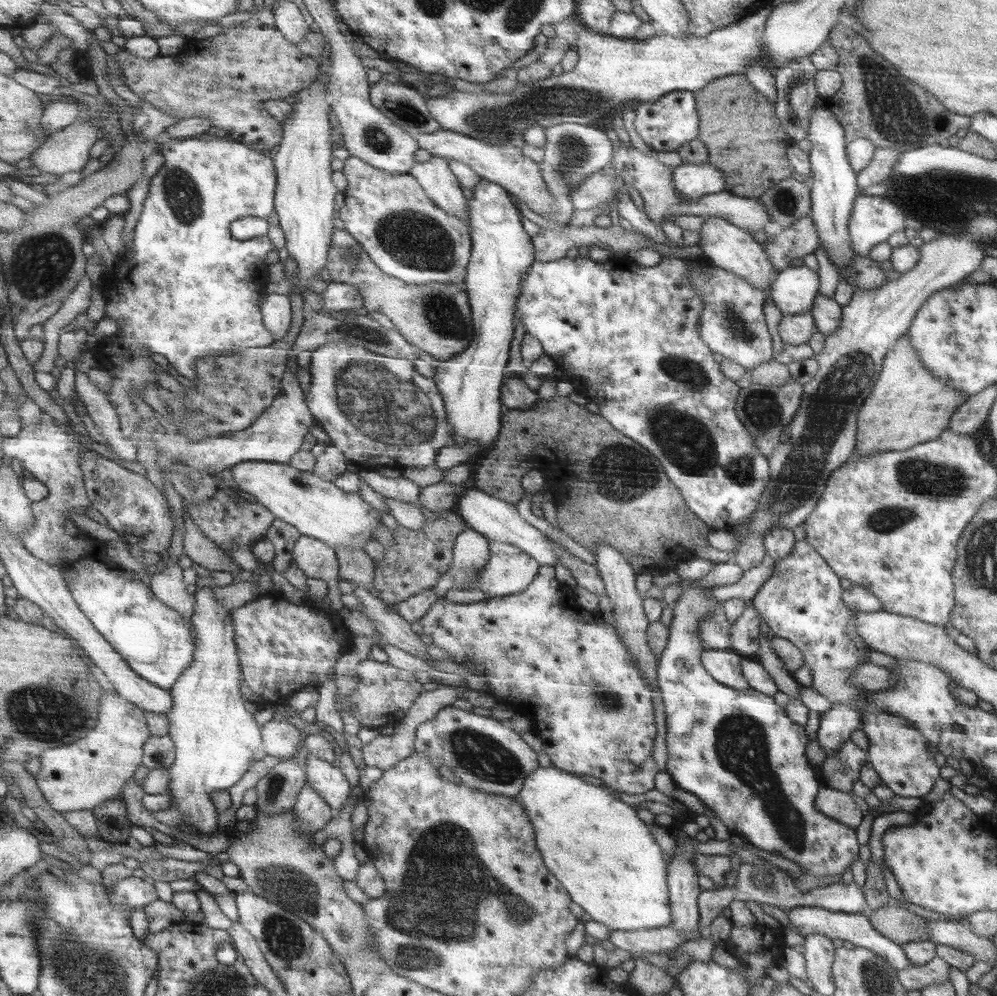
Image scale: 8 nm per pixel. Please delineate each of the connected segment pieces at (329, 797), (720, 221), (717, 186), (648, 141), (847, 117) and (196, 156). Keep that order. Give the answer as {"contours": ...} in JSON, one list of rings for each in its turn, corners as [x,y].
{"contours":[[[[311,753],[307,757],[307,783],[334,809],[341,809],[347,804],[353,789],[343,769]]],[[[711,215],[702,217],[705,221],[700,226],[698,234],[701,236],[700,249],[703,251],[703,256],[713,265],[747,279],[755,289],[765,291],[765,302],[773,302],[771,300],[771,283],[773,283],[777,272],[773,272],[773,266],[769,263],[761,245],[753,239],[751,232],[733,226],[733,223],[727,222],[724,218]]],[[[711,162],[703,164],[680,163],[672,168],[671,182],[679,198],[697,200],[699,196],[725,190],[725,176]]],[[[673,90],[664,94],[656,102],[645,102],[633,106],[635,119],[633,128],[652,152],[676,151],[677,148],[693,140],[698,133],[699,123],[693,93]]],[[[838,22],[829,32],[828,42],[839,58],[835,70],[841,75],[842,83],[833,96],[821,97],[820,100],[841,125],[845,144],[865,138],[875,148],[905,150],[905,146],[937,144],[939,140],[955,134],[959,128],[968,126],[969,117],[948,112],[932,94],[903,78],[885,58],[874,54],[864,34]]],[[[203,133],[198,137],[171,139],[164,144],[162,153],[165,155],[165,165],[159,170],[157,176],[151,180],[150,195],[147,196],[145,204],[143,204],[143,212],[139,217],[137,228],[134,234],[134,255],[119,257],[119,262],[115,266],[114,271],[105,272],[106,278],[101,282],[102,291],[104,292],[107,308],[105,308],[105,318],[114,320],[119,324],[119,330],[115,332],[113,337],[100,341],[93,354],[107,352],[111,356],[119,356],[121,360],[101,360],[101,368],[107,369],[109,373],[113,373],[113,386],[111,386],[111,394],[108,397],[111,403],[117,407],[119,417],[121,417],[121,429],[125,433],[125,437],[135,438],[135,428],[141,421],[141,414],[137,412],[137,404],[135,404],[135,393],[145,394],[145,387],[149,383],[158,383],[157,376],[153,369],[156,362],[151,359],[151,353],[159,353],[164,355],[169,363],[177,370],[177,372],[190,380],[197,380],[199,374],[195,370],[195,361],[201,357],[211,355],[225,355],[227,351],[235,351],[235,349],[251,348],[251,347],[268,347],[276,340],[273,332],[265,326],[264,314],[260,305],[261,296],[266,292],[265,287],[269,283],[269,270],[267,264],[267,256],[269,252],[276,250],[273,239],[267,234],[265,236],[257,236],[251,240],[237,240],[232,234],[231,225],[235,220],[246,216],[257,216],[269,218],[276,212],[276,190],[278,185],[277,166],[274,157],[265,156],[262,151],[255,150],[243,142],[233,140],[231,136],[219,137],[211,133]]]]}

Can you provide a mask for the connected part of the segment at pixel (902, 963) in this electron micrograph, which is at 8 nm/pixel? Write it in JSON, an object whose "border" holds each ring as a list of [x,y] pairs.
{"border":[[[798,906],[785,910],[785,914],[787,915],[787,920],[791,922],[791,926],[793,926],[801,936],[823,934],[831,941],[833,939],[839,939],[842,942],[850,942],[855,945],[855,947],[869,950],[869,953],[882,959],[895,971],[911,969],[914,966],[906,960],[906,955],[901,949],[901,945],[897,945],[895,942],[888,940],[885,936],[882,936],[879,931],[875,931],[870,926],[867,912],[845,914],[843,912],[831,912],[831,910],[825,910],[819,907]]]}

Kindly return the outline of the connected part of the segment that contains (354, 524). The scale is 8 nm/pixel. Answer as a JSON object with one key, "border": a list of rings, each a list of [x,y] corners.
{"border":[[[241,462],[231,470],[231,477],[242,491],[269,507],[276,518],[295,526],[302,535],[321,539],[333,548],[345,545],[351,549],[365,549],[365,543],[373,539],[375,527],[382,524],[381,514],[357,492],[343,492],[333,481],[325,481],[311,472],[302,472],[290,464]]]}

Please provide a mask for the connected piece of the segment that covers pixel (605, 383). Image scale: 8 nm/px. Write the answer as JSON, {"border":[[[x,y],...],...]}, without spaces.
{"border":[[[589,256],[564,257],[551,262],[536,261],[531,265],[529,275],[525,277],[521,285],[521,295],[517,299],[516,322],[521,322],[525,332],[529,332],[531,336],[535,336],[542,342],[546,354],[555,362],[559,362],[567,370],[568,375],[572,374],[571,382],[575,382],[575,386],[581,386],[576,389],[579,390],[577,392],[583,392],[583,394],[587,392],[587,402],[596,404],[599,414],[607,419],[613,428],[621,431],[621,434],[627,438],[633,439],[633,442],[643,446],[659,460],[665,476],[673,482],[690,512],[693,512],[711,530],[731,531],[732,526],[744,522],[755,511],[760,500],[760,493],[769,479],[768,460],[756,448],[753,437],[747,433],[747,429],[743,427],[743,423],[739,421],[733,410],[740,390],[739,386],[735,384],[735,381],[721,374],[719,363],[713,360],[707,344],[703,344],[703,340],[699,338],[697,327],[699,327],[703,300],[701,300],[701,294],[689,284],[689,271],[691,271],[689,259],[679,258],[662,258],[659,264],[652,267],[638,265],[627,256],[611,257],[604,262],[593,262]]]}

